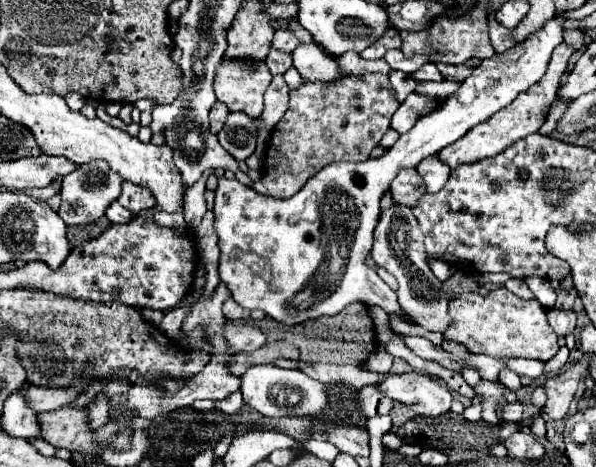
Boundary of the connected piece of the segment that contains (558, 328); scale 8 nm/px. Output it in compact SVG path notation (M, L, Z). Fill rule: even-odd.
M550 309L546 311L548 325L554 329L556 335L570 335L576 329L576 313L574 311L560 311L560 309Z

